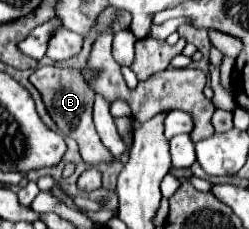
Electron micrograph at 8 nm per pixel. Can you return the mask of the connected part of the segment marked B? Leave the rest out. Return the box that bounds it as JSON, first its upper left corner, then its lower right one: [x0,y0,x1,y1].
[29,67,113,165]

